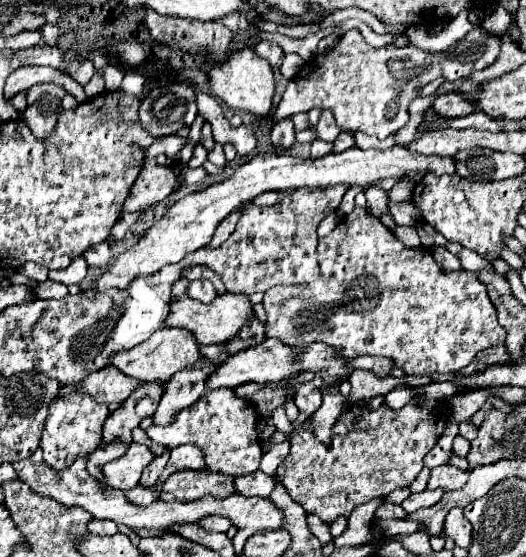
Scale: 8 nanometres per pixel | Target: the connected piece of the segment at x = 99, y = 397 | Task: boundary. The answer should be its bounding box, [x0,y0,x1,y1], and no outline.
[75,367,137,403]

